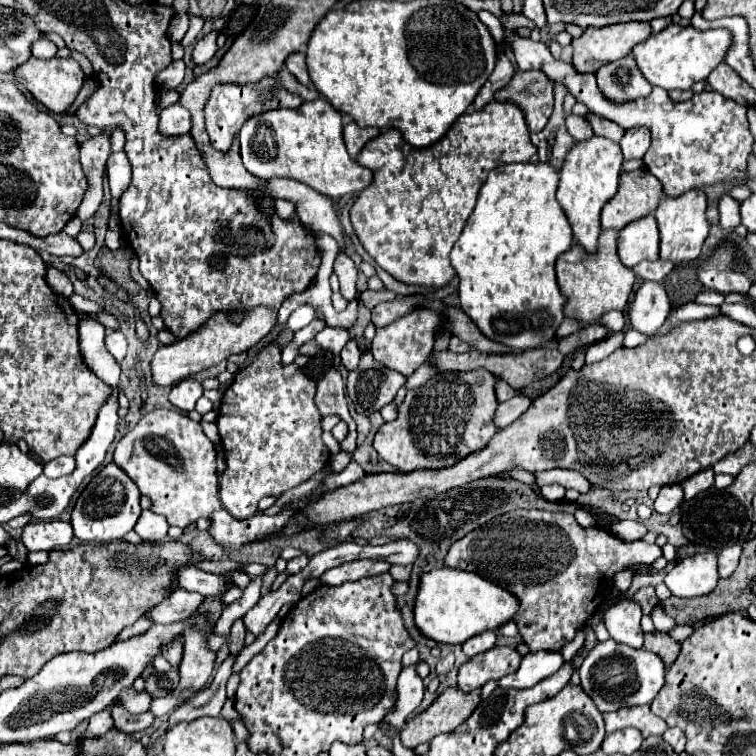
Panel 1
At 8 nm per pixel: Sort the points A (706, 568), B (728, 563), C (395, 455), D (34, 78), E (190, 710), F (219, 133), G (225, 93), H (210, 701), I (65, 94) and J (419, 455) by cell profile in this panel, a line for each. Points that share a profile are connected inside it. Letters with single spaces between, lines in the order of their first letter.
A
B
C J
D I
E H
F G

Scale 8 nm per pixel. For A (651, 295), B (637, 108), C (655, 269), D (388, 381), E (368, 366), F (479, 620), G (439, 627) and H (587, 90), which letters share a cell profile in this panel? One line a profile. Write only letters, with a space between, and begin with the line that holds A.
A
B H
C
D E
F G

